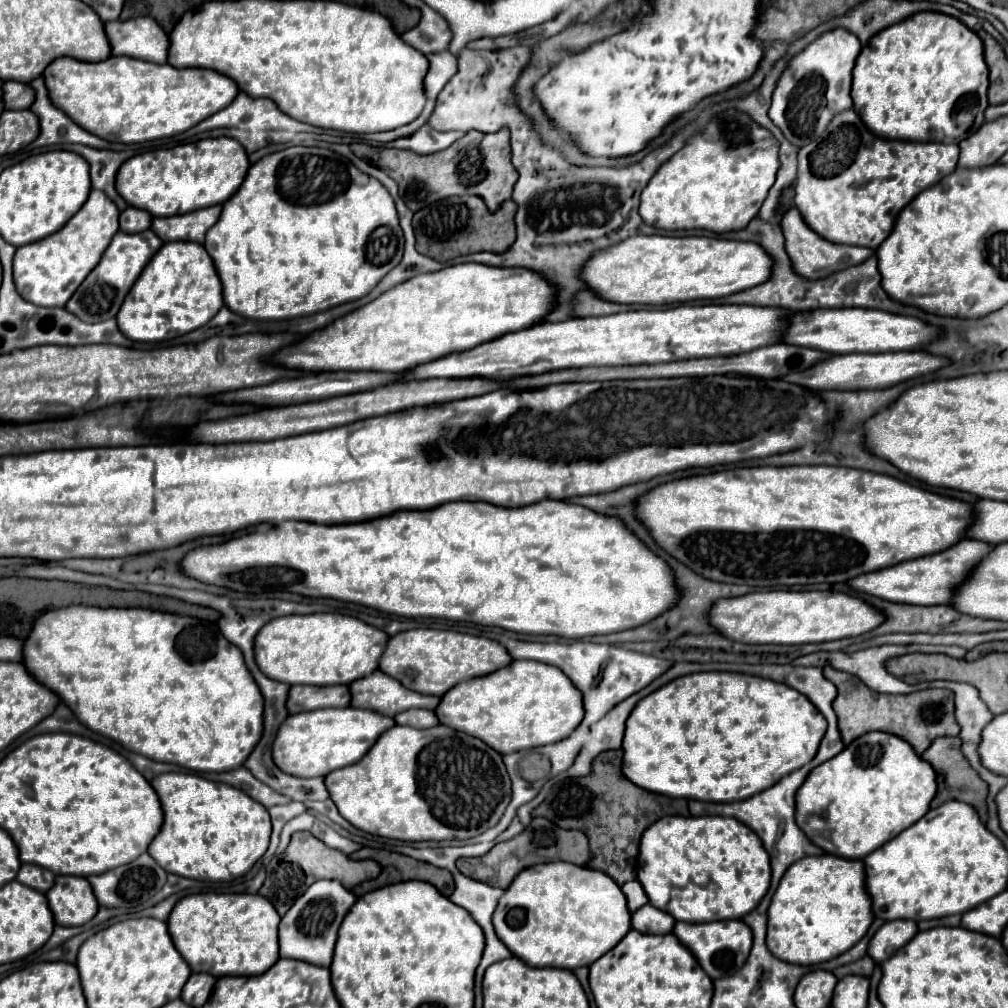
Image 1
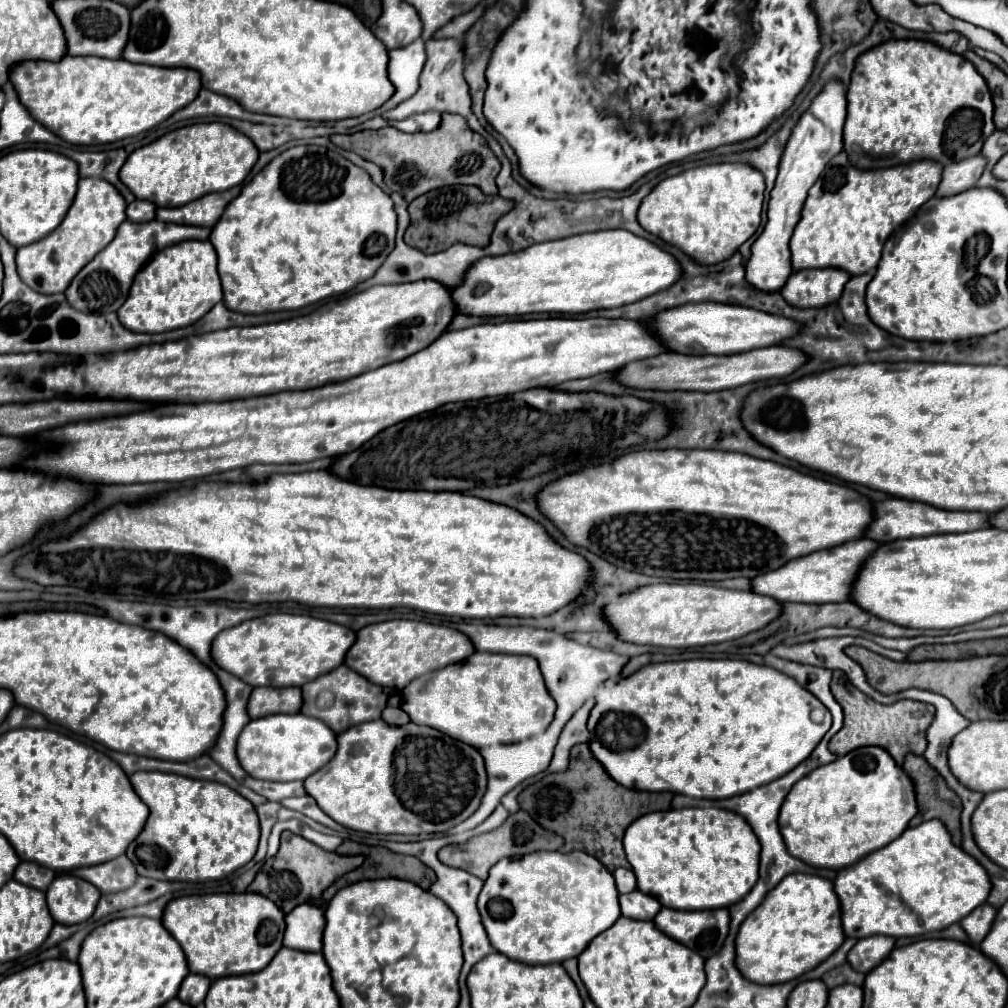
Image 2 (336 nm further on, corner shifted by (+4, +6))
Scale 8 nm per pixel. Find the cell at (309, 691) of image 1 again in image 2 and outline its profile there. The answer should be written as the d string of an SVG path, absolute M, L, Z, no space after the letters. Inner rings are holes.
M255 687L247 705L249 717L259 719L273 713L299 713L303 693L299 687Z

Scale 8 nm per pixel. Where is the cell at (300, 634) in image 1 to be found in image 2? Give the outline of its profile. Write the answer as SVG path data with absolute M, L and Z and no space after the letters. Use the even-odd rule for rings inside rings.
M271 613L221 631L213 643L213 659L225 671L259 687L301 687L343 665L357 635L345 625L309 615Z

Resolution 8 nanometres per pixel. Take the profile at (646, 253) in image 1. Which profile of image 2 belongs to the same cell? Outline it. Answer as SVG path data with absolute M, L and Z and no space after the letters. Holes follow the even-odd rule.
M607 229L481 259L467 271L465 283L453 289L453 299L457 311L469 315L581 315L635 303L673 287L681 277L683 269L679 261L659 245L625 229Z

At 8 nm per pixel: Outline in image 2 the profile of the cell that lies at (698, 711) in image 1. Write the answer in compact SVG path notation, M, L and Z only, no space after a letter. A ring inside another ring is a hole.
M691 659L681 661L671 661L671 663L651 663L637 673L607 685L599 691L597 703L589 715L589 733L591 733L591 751L595 759L601 759L603 767L607 767L607 773L621 783L623 787L639 789L639 791L671 791L671 793L681 793L697 799L727 799L735 797L741 793L747 793L755 787L767 785L785 773L789 773L793 767L797 767L801 761L805 761L811 751L817 747L817 743L823 739L823 735L831 727L831 713L815 695L811 695L807 689L795 683L795 679L763 667L763 665L753 665L746 660L740 659Z

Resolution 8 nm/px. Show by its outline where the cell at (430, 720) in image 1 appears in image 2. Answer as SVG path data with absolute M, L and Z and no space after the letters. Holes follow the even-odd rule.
M387 707L383 711L383 721L389 723L389 725L405 725L411 719L409 719L409 715L403 709L399 709L399 707Z

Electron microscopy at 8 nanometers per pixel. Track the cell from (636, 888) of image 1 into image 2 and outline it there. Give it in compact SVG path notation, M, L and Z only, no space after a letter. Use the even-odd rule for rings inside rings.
M615 869L613 877L615 877L615 883L617 883L617 891L621 895L637 889L637 881L635 881L633 871L629 871L629 869Z

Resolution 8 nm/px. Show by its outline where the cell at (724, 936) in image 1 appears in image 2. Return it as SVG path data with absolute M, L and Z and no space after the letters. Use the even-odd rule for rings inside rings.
M663 907L653 921L663 933L671 935L671 939L677 939L697 951L703 959L709 959L723 947L731 917L727 909L677 911Z

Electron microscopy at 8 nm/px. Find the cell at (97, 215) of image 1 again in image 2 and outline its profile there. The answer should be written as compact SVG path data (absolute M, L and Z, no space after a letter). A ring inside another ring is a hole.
M79 179L79 189L61 225L31 245L17 249L17 271L25 285L37 293L63 293L71 279L115 237L125 217L125 199L103 179Z

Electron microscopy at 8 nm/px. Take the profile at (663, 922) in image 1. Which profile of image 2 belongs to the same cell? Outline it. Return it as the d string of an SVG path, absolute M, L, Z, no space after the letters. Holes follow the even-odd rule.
M639 889L633 891L633 893L621 895L619 903L621 903L621 913L629 919L651 921L661 911L661 903L657 899L653 899L651 895L641 893Z

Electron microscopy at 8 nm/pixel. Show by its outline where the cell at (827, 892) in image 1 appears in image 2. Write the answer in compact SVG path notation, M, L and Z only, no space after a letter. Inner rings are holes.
M791 873L779 881L779 885L767 893L763 903L743 921L737 943L737 967L743 975L755 979L755 983L783 983L801 977L805 971L811 971L821 961L825 961L831 953L839 949L845 941L845 933L841 927L841 919L833 919L841 913L841 905L837 893L833 891L833 883L819 875L809 873Z

